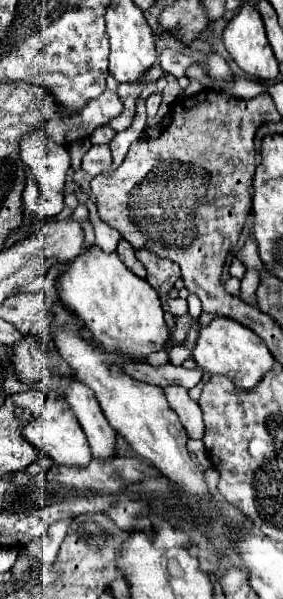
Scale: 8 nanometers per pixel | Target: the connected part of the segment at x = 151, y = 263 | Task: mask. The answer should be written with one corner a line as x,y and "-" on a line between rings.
147,250
137,252
137,260
147,270
147,282
159,292
159,296
167,296
173,284
179,280
179,268
171,260
159,258

